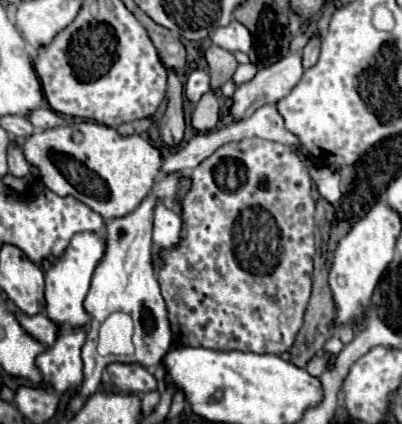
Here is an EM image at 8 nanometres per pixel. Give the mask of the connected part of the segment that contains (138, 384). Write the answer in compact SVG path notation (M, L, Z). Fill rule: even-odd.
M109 363L107 373L113 385L125 393L149 393L157 389L157 379L141 365L125 365L125 363Z

